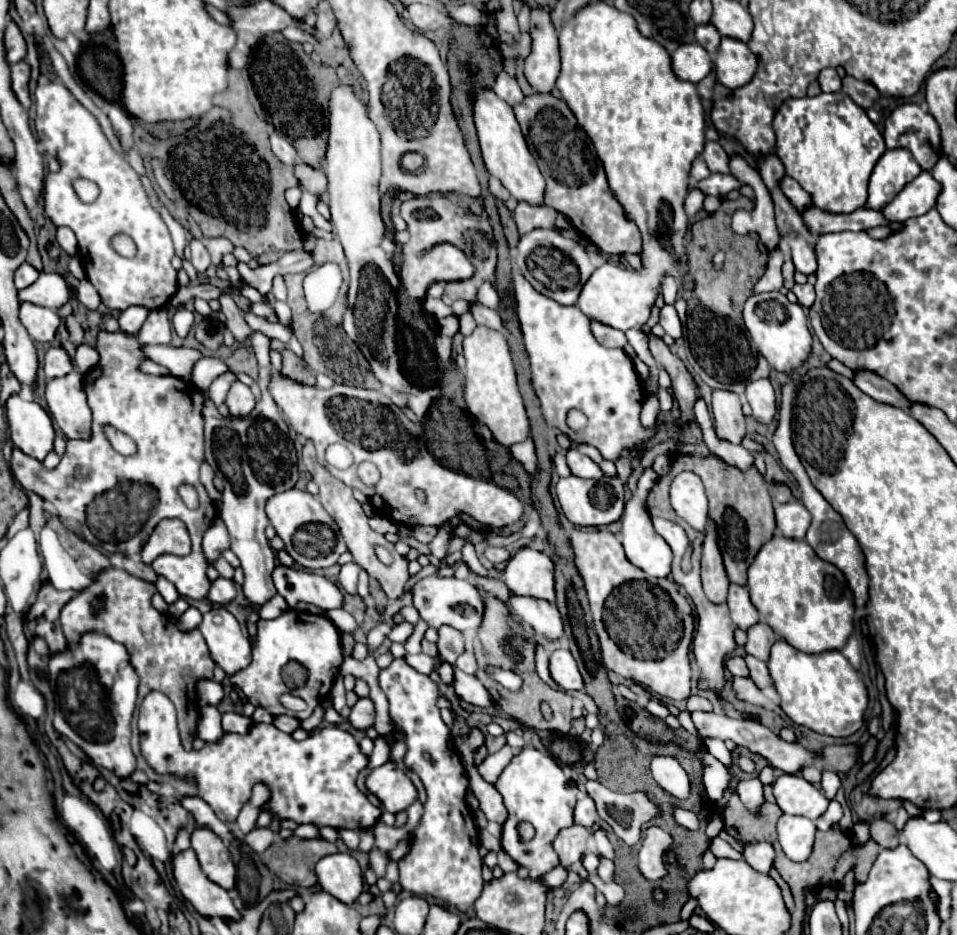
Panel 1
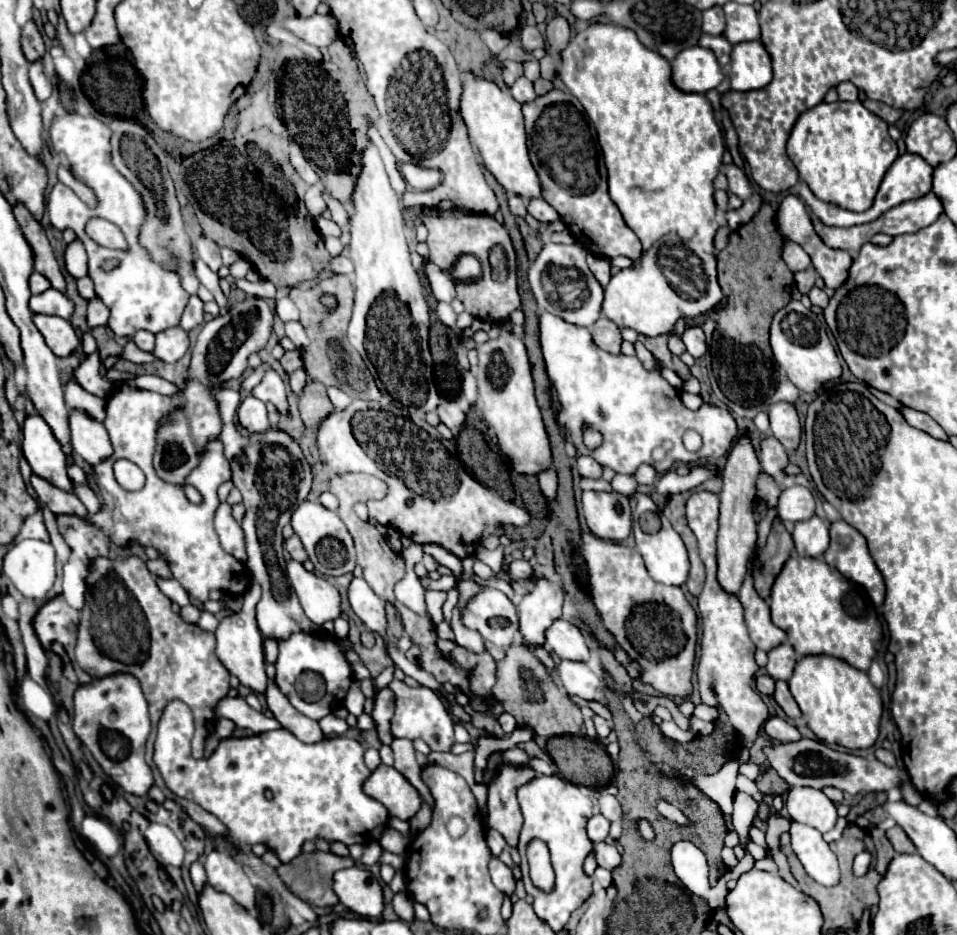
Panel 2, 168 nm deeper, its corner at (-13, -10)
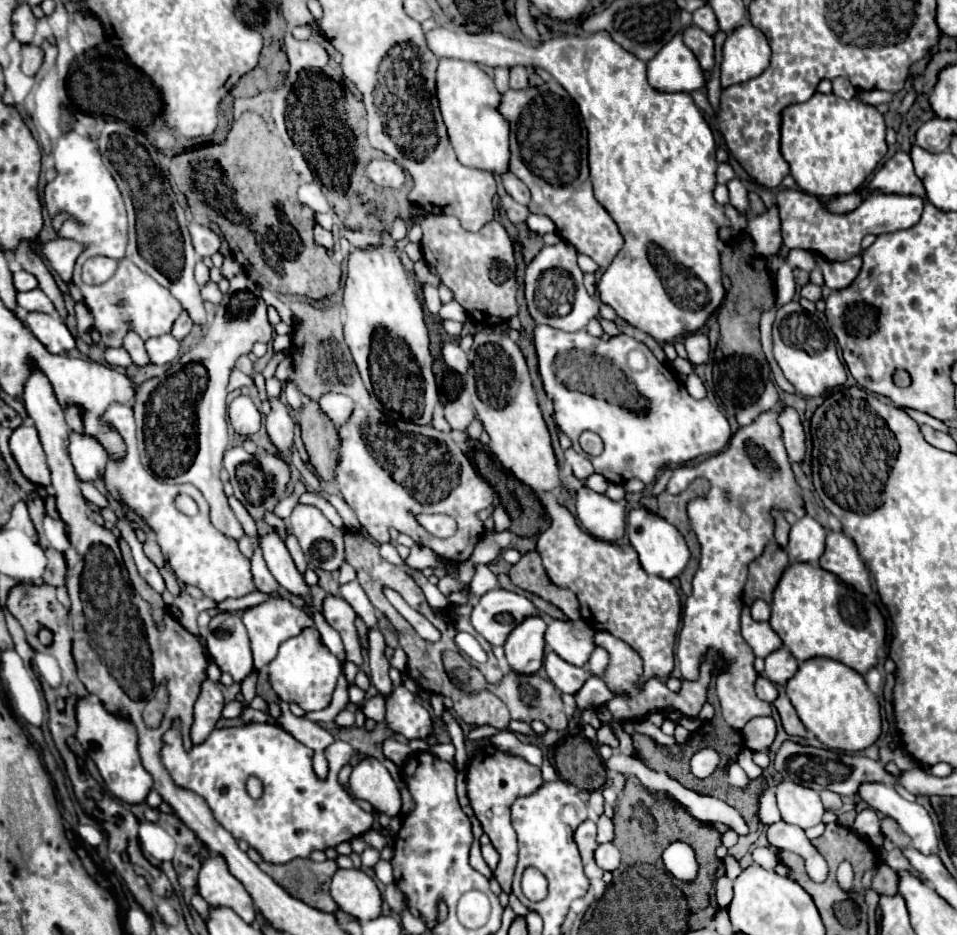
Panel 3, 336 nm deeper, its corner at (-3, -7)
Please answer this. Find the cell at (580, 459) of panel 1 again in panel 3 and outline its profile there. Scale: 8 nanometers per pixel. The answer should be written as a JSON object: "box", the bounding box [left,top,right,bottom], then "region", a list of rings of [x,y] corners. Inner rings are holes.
{"box":[564,449,594,481],"region":[[[566,449],[566,451],[564,451],[564,457],[566,457],[566,463],[572,467],[572,473],[574,473],[578,479],[584,481],[588,475],[594,473],[594,467],[592,467],[590,459],[584,457],[584,455],[580,455],[580,453],[576,453],[574,449]]]}

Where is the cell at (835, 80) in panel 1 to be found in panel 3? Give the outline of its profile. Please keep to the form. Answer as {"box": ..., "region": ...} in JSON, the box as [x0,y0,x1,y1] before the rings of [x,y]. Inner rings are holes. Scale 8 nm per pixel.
{"box":[832,77,856,99],"region":[[[838,77],[838,79],[832,81],[832,91],[834,91],[834,95],[838,95],[842,99],[852,99],[856,95],[856,89],[844,77]]]}

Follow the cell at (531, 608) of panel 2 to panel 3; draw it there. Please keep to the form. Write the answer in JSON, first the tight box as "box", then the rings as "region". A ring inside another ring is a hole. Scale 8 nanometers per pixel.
{"box":[506,615,544,673],"region":[[[528,615],[520,621],[506,639],[506,659],[516,673],[536,673],[544,661],[544,631],[542,615]]]}

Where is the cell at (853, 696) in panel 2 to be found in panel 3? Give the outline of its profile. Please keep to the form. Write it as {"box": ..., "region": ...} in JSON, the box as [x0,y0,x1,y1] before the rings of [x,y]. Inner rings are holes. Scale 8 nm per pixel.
{"box":[786,657,882,751],"region":[[[826,657],[802,661],[796,675],[786,683],[786,695],[804,727],[830,749],[862,751],[870,747],[880,735],[882,719],[876,697],[868,689],[864,677],[840,661]]]}

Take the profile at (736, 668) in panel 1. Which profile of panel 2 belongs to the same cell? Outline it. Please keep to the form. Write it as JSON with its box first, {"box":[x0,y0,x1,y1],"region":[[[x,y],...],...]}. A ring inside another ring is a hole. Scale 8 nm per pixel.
{"box":[756,674,774,696],"region":[[[760,674],[760,676],[756,676],[756,688],[758,688],[758,692],[760,694],[768,694],[768,696],[772,696],[774,694],[774,680],[768,676],[768,674]]]}

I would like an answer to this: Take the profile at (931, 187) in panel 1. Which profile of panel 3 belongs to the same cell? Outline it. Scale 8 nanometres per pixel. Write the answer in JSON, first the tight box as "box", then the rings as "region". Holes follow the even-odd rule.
{"box":[776,189,924,261],"region":[[[782,189],[776,195],[780,207],[780,219],[784,225],[784,245],[788,249],[806,249],[822,255],[828,261],[846,261],[860,253],[860,241],[864,235],[890,233],[898,229],[910,229],[920,221],[924,199],[906,197],[906,195],[884,195],[870,193],[868,199],[852,213],[830,215],[824,209],[824,203],[798,189]]]}

